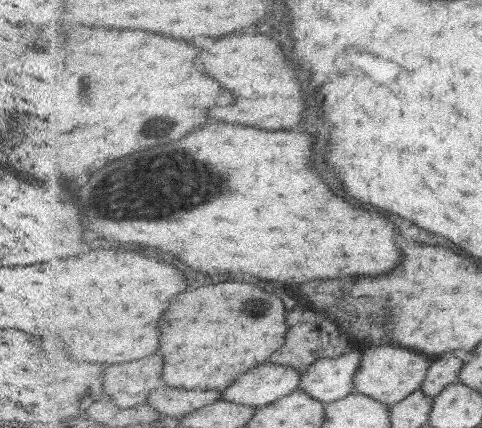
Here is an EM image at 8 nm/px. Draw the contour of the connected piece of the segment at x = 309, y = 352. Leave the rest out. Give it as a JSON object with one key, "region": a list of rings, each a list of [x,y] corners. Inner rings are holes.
{"region":[[[314,310],[292,311],[292,313],[288,315],[288,325],[290,325],[290,329],[287,331],[287,342],[280,348],[280,351],[276,351],[275,354],[272,354],[272,357],[269,359],[272,363],[293,367],[302,373],[320,359],[337,358],[338,356],[341,356],[342,351],[348,347],[348,337],[346,336],[346,333],[342,333],[342,331],[338,329],[338,327],[343,327],[343,325],[336,325],[336,323],[330,321],[328,317],[322,317],[322,315],[318,315],[318,312],[314,313]]]}

